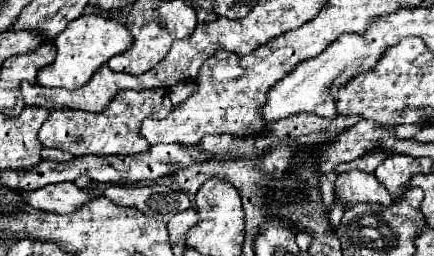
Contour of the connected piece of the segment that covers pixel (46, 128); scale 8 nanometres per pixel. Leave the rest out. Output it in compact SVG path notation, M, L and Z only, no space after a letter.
M124 89L124 91L116 93L112 103L102 113L88 113L88 111L76 111L76 109L54 109L54 111L50 111L50 117L42 125L40 143L42 143L42 147L58 147L62 151L68 151L74 157L146 153L150 149L150 145L138 133L140 123L148 115L168 115L170 111L172 111L172 103L170 103L168 91Z

